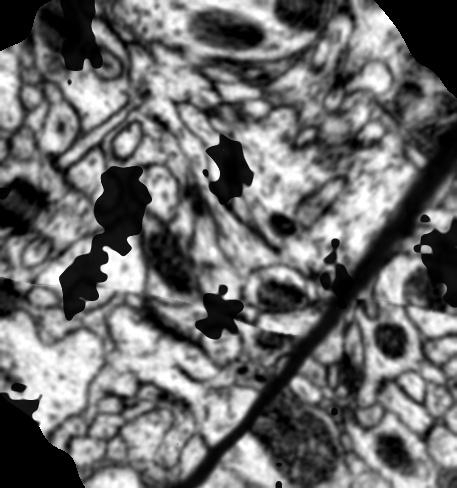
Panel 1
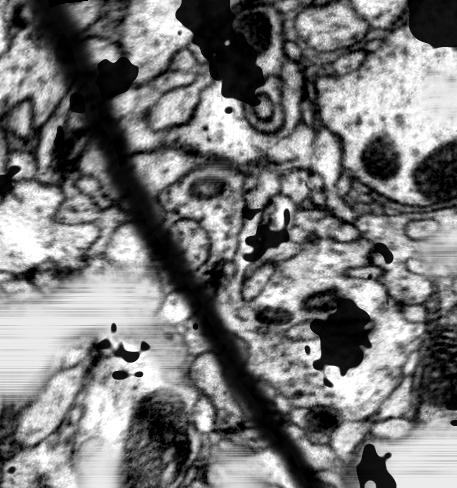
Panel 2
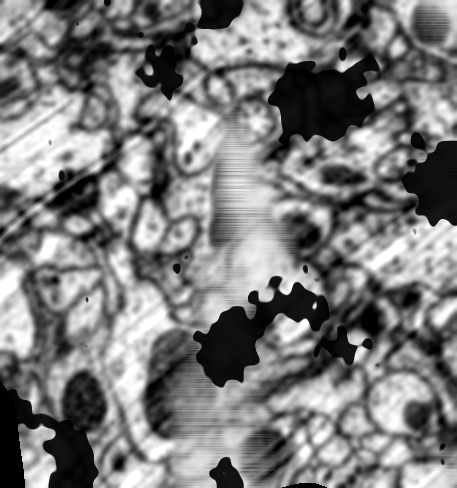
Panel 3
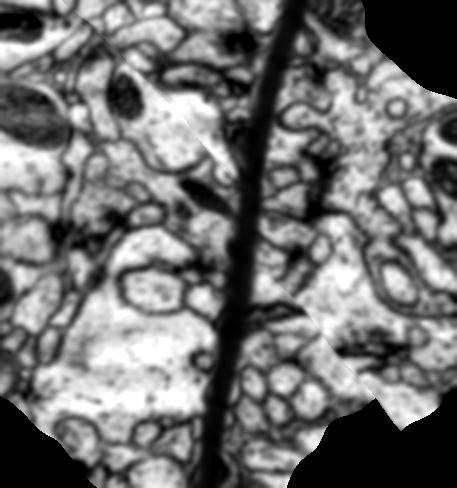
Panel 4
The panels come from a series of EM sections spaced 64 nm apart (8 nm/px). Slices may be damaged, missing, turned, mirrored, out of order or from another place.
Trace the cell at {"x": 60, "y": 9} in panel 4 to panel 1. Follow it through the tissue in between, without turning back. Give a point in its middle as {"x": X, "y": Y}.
{"x": 413, "y": 385}

